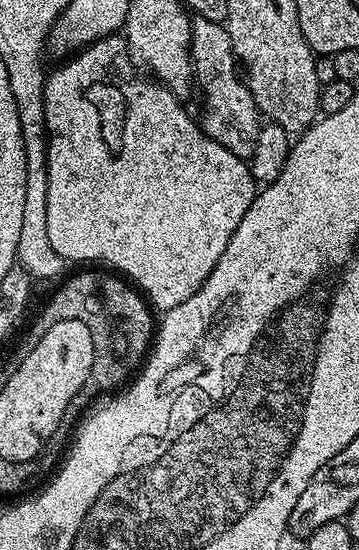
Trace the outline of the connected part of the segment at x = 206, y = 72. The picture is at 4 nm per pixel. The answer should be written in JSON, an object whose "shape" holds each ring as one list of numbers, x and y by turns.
{"shape":[[194,17,192,23,189,55,193,58,196,89,197,86,201,89,201,131,211,136,215,144,223,144,227,152,235,152,235,156,246,160,252,159,263,125,263,115,255,104,255,96,249,91,248,85,239,73,239,63,233,55,231,36,225,31,222,23,199,17]]}

